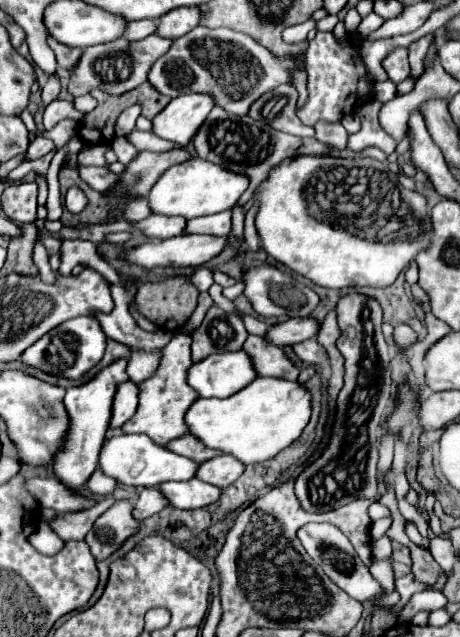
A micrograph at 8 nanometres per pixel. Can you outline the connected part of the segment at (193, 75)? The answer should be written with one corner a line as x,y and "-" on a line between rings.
196,26
188,34
176,38
170,50
160,56
152,70
148,72
148,82
170,98
176,98
184,92
202,92
212,94
216,104
226,112
244,116
254,100
274,86
288,82
288,74
296,68
294,60
280,60
272,56
270,50
262,48
250,36
232,32
230,28
204,28

